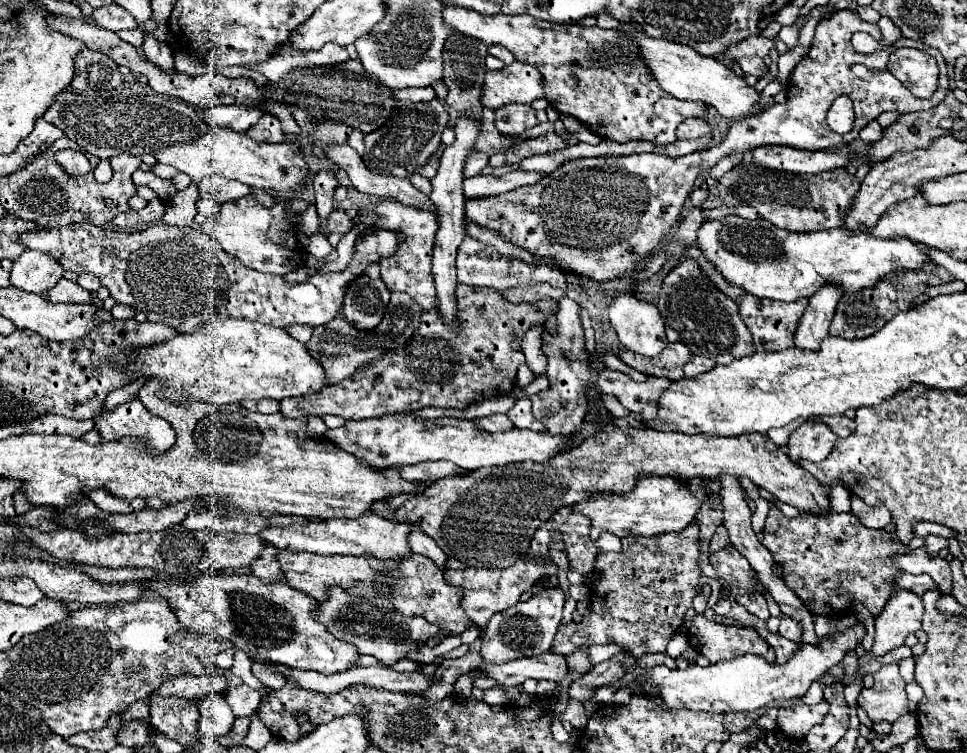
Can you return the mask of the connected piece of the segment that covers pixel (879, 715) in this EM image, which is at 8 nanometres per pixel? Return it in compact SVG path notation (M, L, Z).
M896 663L884 665L878 673L874 673L874 687L860 691L858 705L868 713L872 723L894 723L910 713L904 685L899 666Z

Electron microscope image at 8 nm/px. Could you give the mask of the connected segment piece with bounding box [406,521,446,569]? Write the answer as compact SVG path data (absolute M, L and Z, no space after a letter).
M406 521L406 525L412 529L408 535L408 545L414 549L414 553L422 553L430 557L440 569L446 569L446 553L436 545L436 541L432 541L432 537L428 537L418 525L412 525L410 521Z

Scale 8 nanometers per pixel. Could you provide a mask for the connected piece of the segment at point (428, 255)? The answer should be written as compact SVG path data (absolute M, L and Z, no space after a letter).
M376 201L364 209L360 209L360 215L374 213L378 215L378 221L366 229L366 233L376 233L380 229L392 229L398 231L402 237L398 241L398 251L392 257L386 257L380 261L382 267L382 281L390 291L404 291L412 299L418 301L422 311L432 311L436 307L436 289L432 281L432 245L434 235L438 233L438 219L432 217L428 211L418 211L412 207L404 207L396 201Z

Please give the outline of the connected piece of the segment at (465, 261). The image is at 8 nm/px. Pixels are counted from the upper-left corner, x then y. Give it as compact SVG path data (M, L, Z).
M464 237L464 241L458 247L456 271L458 271L460 283L474 285L474 287L492 287L496 291L506 291L508 287L516 287L518 283L540 283L540 281L548 281L556 287L566 287L566 279L564 279L562 271L556 269L554 265L546 265L544 261L524 263L518 257L504 257L504 255L496 253L492 247L486 247L472 237Z

